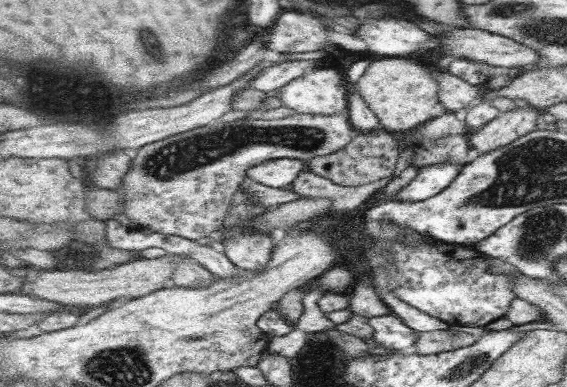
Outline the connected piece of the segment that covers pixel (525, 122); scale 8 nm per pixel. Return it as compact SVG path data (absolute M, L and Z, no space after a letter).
M531 105L499 112L482 128L470 131L466 135L467 144L479 155L509 145L513 140L534 131L540 114L541 111Z

